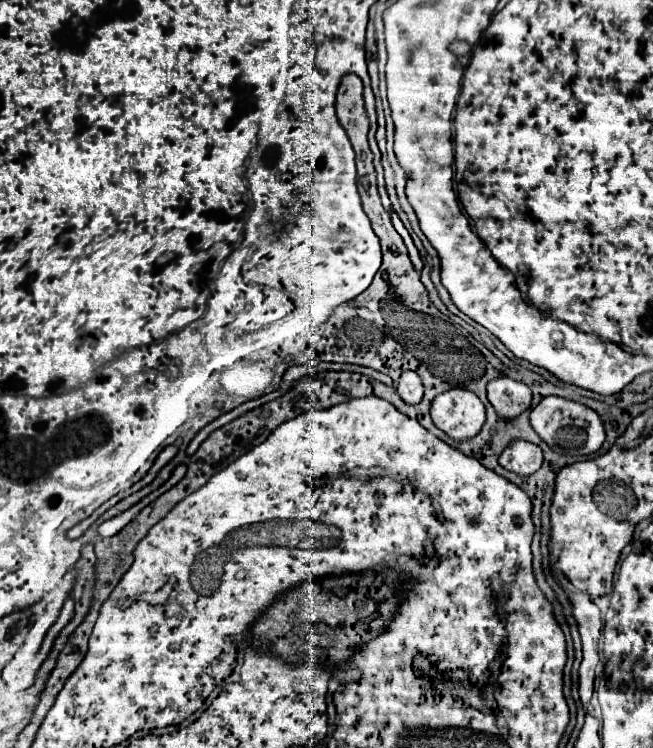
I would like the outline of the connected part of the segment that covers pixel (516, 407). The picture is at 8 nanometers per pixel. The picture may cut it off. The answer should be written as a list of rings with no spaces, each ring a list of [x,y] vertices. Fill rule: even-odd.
[[[504,376],[504,378],[490,380],[486,390],[488,390],[488,400],[494,406],[496,414],[504,416],[506,420],[516,418],[530,408],[532,390],[522,382]]]

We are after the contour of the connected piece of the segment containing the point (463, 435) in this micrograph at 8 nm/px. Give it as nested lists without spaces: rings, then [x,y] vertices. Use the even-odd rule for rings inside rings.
[[[452,388],[434,398],[430,414],[434,424],[454,440],[468,440],[476,436],[484,424],[484,404],[480,398],[464,388]]]

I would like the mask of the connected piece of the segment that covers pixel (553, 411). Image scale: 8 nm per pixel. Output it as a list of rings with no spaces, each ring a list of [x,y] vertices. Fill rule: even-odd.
[[[546,396],[540,400],[538,406],[532,408],[530,412],[530,424],[532,428],[538,432],[538,436],[556,452],[560,454],[594,454],[606,440],[606,432],[604,432],[604,422],[598,416],[596,410],[574,402],[574,400],[566,400],[560,396]]]

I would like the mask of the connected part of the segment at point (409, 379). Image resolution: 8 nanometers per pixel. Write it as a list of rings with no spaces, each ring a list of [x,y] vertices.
[[[408,370],[400,376],[398,380],[398,394],[404,402],[408,404],[418,404],[424,396],[424,386],[422,386],[422,378],[418,376],[418,372]]]

